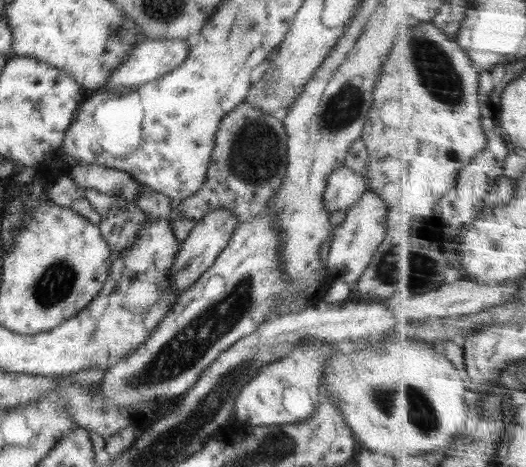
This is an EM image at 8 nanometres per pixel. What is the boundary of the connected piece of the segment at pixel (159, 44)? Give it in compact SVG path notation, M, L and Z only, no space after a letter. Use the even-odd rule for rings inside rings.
M146 39L136 44L124 63L114 69L106 87L119 90L148 83L172 72L188 59L190 46L180 39Z

